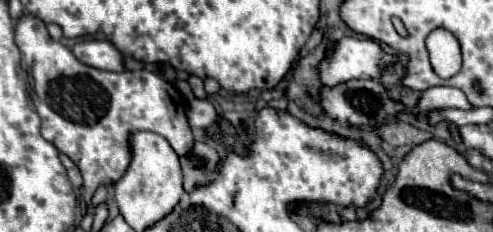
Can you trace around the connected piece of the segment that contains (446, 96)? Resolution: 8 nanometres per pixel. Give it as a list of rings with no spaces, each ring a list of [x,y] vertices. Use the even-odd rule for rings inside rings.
[[[431,87],[425,93],[421,93],[413,115],[421,121],[429,109],[437,109],[437,107],[461,107],[461,109],[473,109],[465,97],[465,93],[461,89],[453,89],[453,87]]]

